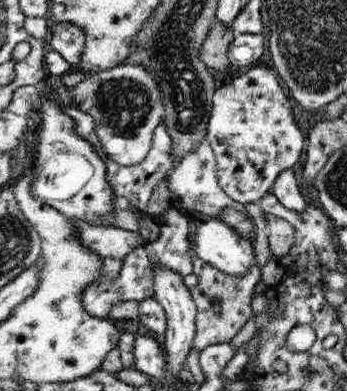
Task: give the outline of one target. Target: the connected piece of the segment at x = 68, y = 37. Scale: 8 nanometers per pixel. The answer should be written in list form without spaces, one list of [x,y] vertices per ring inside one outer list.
[[[54,21],[51,34],[50,48],[67,60],[72,69],[78,66],[85,50],[85,32],[75,24]]]

